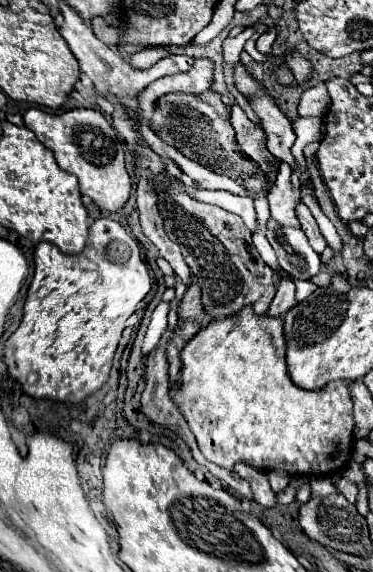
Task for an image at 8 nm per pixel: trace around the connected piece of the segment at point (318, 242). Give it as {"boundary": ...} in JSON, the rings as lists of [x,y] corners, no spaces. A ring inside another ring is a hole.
{"boundary":[[[304,203],[298,205],[298,221],[300,221],[302,231],[306,233],[310,245],[314,247],[314,251],[316,251],[316,253],[322,253],[322,251],[326,249],[326,239],[322,237],[320,229],[318,229],[318,225],[316,225],[312,213],[310,213],[310,209],[308,209]]]}

